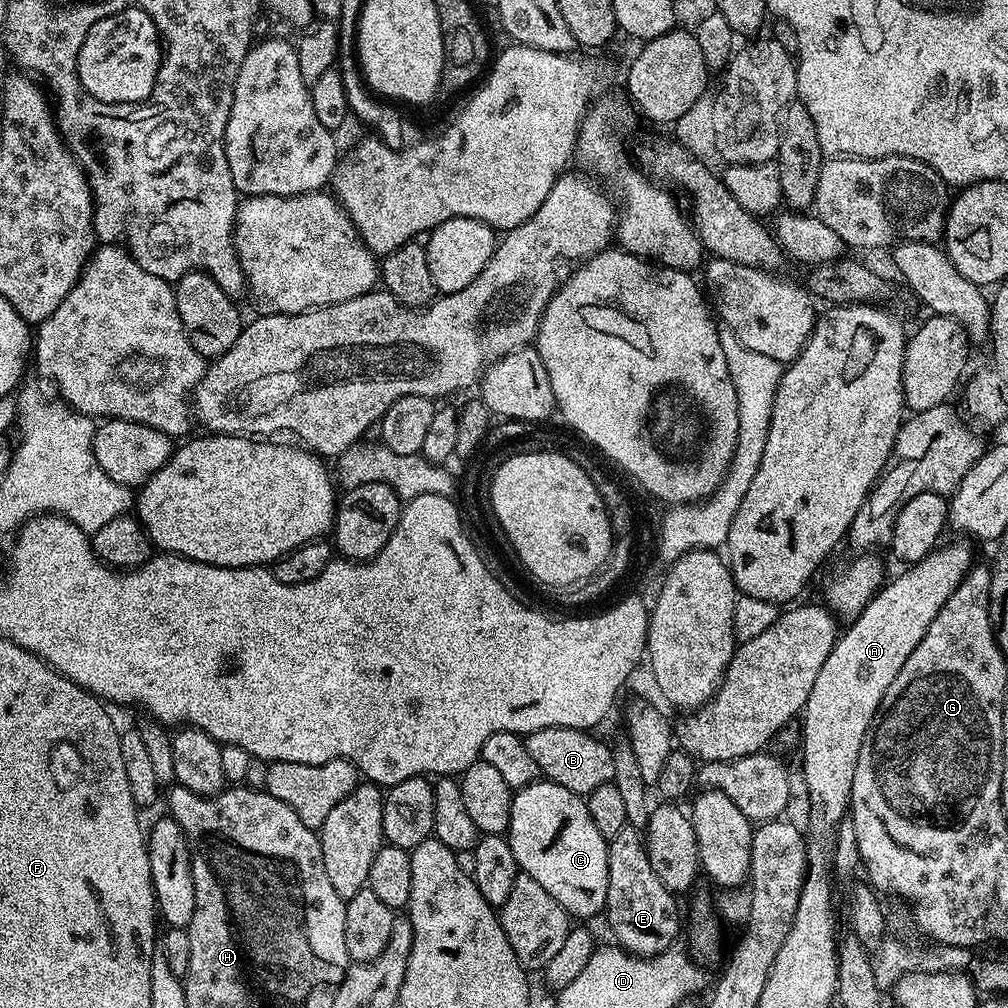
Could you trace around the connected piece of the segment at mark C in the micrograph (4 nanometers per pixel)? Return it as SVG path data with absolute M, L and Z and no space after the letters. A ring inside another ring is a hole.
M535 780L530 786L519 789L512 798L512 813L508 823L507 838L514 850L517 869L523 875L539 882L554 902L561 904L569 917L596 916L605 911L608 893L608 841L598 834L594 818L590 818L588 801L585 797L558 786L552 780Z

